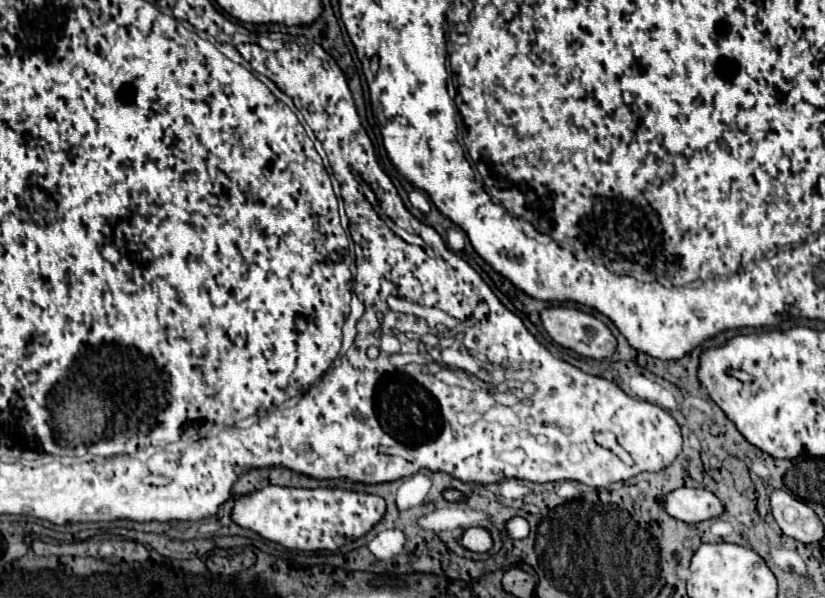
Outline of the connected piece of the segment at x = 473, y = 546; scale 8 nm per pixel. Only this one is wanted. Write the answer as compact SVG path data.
M469 527L463 531L459 543L473 553L487 553L493 547L493 537L485 527Z

